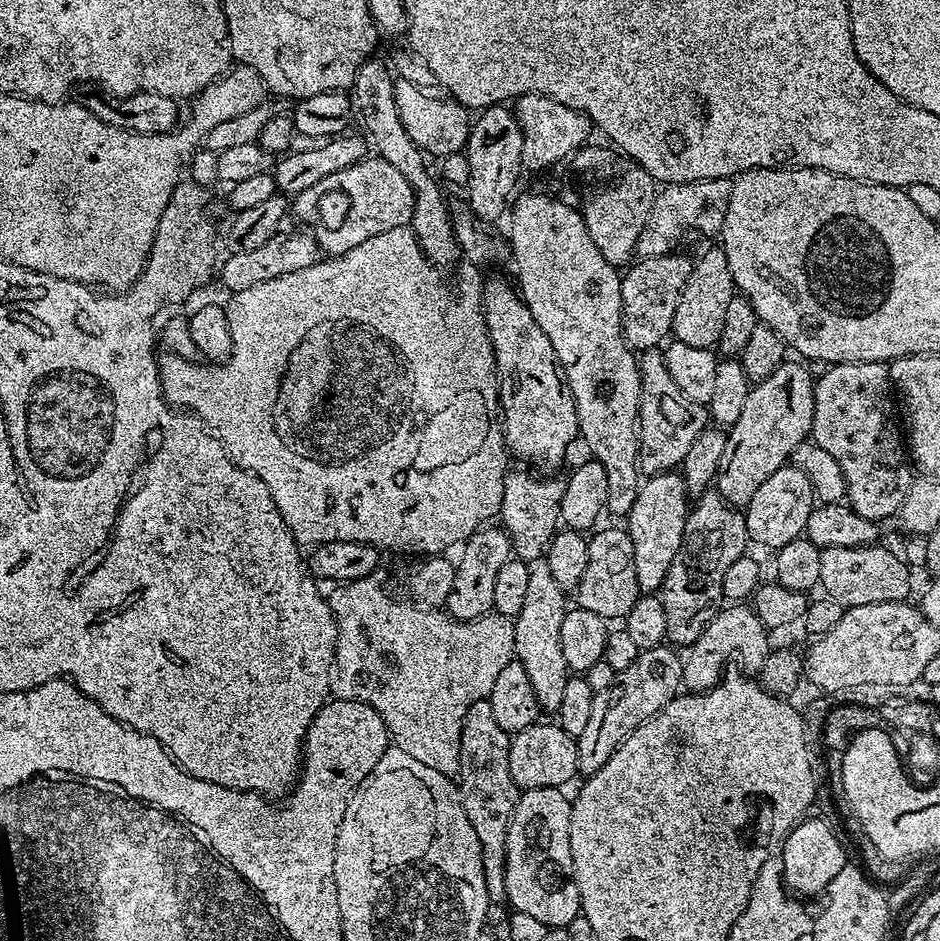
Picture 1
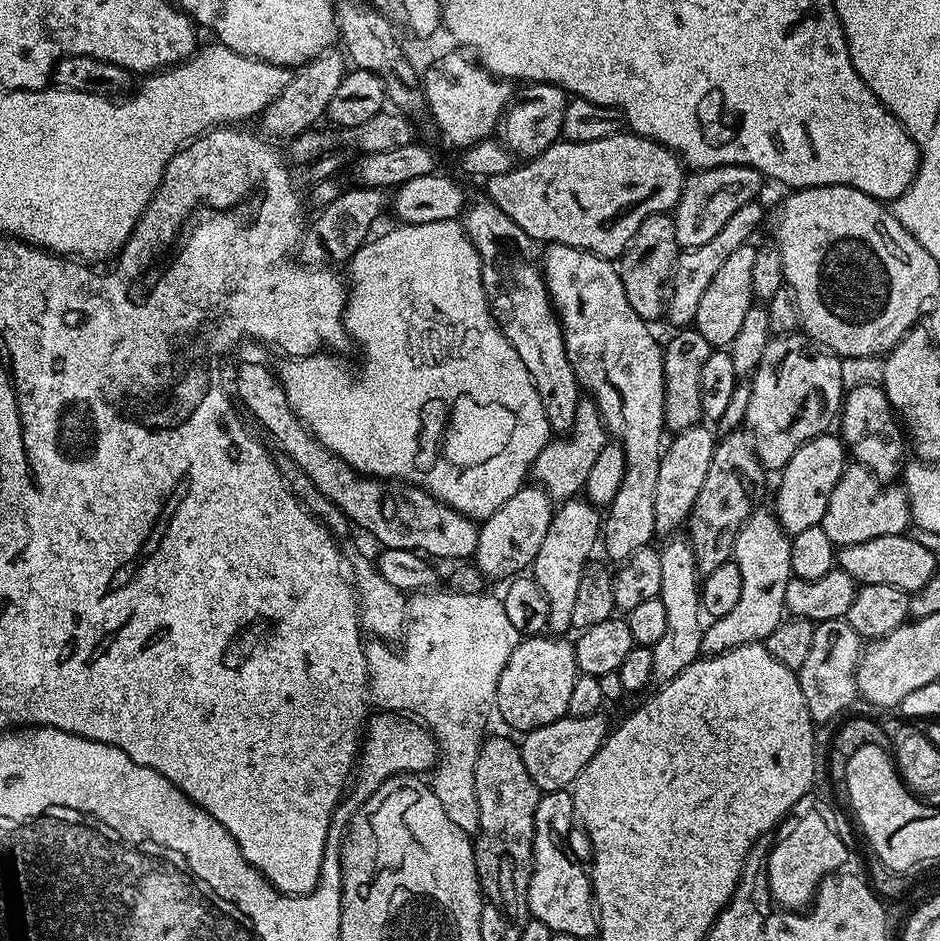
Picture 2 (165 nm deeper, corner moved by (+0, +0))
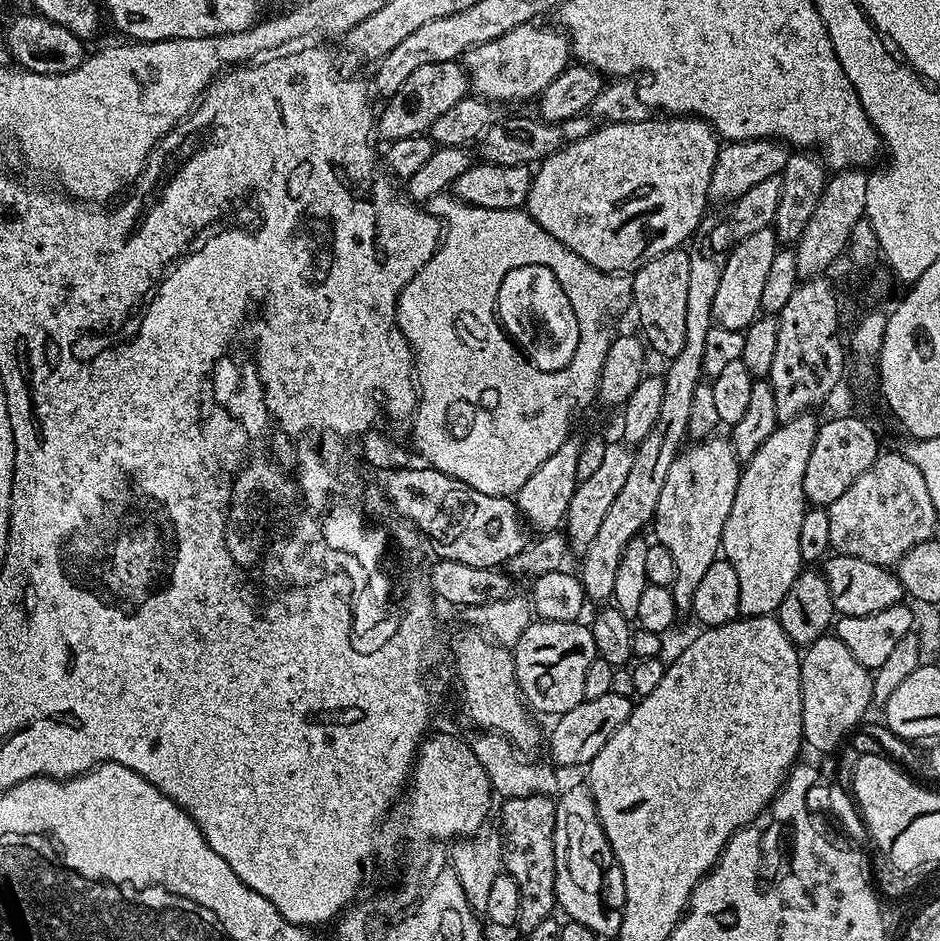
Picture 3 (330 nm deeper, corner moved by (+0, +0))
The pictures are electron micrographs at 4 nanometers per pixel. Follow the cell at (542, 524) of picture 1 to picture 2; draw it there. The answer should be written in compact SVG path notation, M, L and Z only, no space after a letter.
M582 398L578 402L575 422L568 433L551 439L542 453L532 464L531 477L552 497L553 501L563 502L573 499L584 487L585 480L598 453L608 442L607 429L600 416L598 406L591 398Z

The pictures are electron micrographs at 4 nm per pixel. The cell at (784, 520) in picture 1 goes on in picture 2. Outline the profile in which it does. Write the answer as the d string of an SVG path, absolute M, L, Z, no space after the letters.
M821 434L794 450L794 458L790 458L779 473L780 485L776 488L774 505L778 522L785 532L795 534L810 530L815 524L820 525L826 506L830 506L830 494L834 494L834 486L838 486L838 478L842 478L845 467L846 449L839 435Z

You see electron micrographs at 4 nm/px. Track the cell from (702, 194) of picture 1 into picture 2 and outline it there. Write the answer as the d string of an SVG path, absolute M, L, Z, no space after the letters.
M726 166L725 168L702 168L692 170L684 177L682 194L678 198L672 221L676 231L676 240L681 249L706 246L726 221L746 202L759 197L762 177L758 170L750 166Z

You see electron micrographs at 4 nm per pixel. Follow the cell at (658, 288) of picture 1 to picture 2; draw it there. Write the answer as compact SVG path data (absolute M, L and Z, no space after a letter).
M751 200L746 202L746 206L741 206L730 219L726 221L726 226L722 226L722 230L718 230L718 234L714 234L714 238L710 238L710 242L706 242L706 246L698 246L697 248L689 248L681 251L676 257L676 267L672 270L672 279L670 281L670 295L666 305L666 320L673 325L673 329L679 330L687 328L693 323L698 314L698 302L702 302L702 294L706 294L706 286L710 286L714 274L718 274L718 269L722 267L722 262L726 262L726 258L730 258L730 254L734 254L734 250L738 250L738 246L749 243L756 232L756 227L766 220L766 212L764 216L764 208L760 202Z

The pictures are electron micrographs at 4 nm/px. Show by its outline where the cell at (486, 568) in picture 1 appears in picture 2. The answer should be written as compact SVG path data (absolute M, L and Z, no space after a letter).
M525 486L517 490L514 498L506 498L494 514L479 525L478 546L474 562L489 581L508 582L527 573L541 549L542 540L549 529L554 513L554 501L540 486Z

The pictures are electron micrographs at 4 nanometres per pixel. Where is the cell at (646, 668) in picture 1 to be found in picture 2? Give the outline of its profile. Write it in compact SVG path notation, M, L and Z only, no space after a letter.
M687 539L672 540L659 549L662 562L662 586L659 599L666 606L666 630L656 644L651 645L653 654L652 680L657 685L670 682L686 670L695 660L701 659L702 638L706 627L700 606L700 580L696 571L694 550Z

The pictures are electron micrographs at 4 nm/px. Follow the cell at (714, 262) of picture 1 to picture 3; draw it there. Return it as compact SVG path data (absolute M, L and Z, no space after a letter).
M772 228L754 230L754 234L739 237L733 243L726 266L722 270L722 283L718 285L718 294L714 294L712 318L719 327L743 332L761 315L762 289L770 266L774 263L776 251L778 241Z

